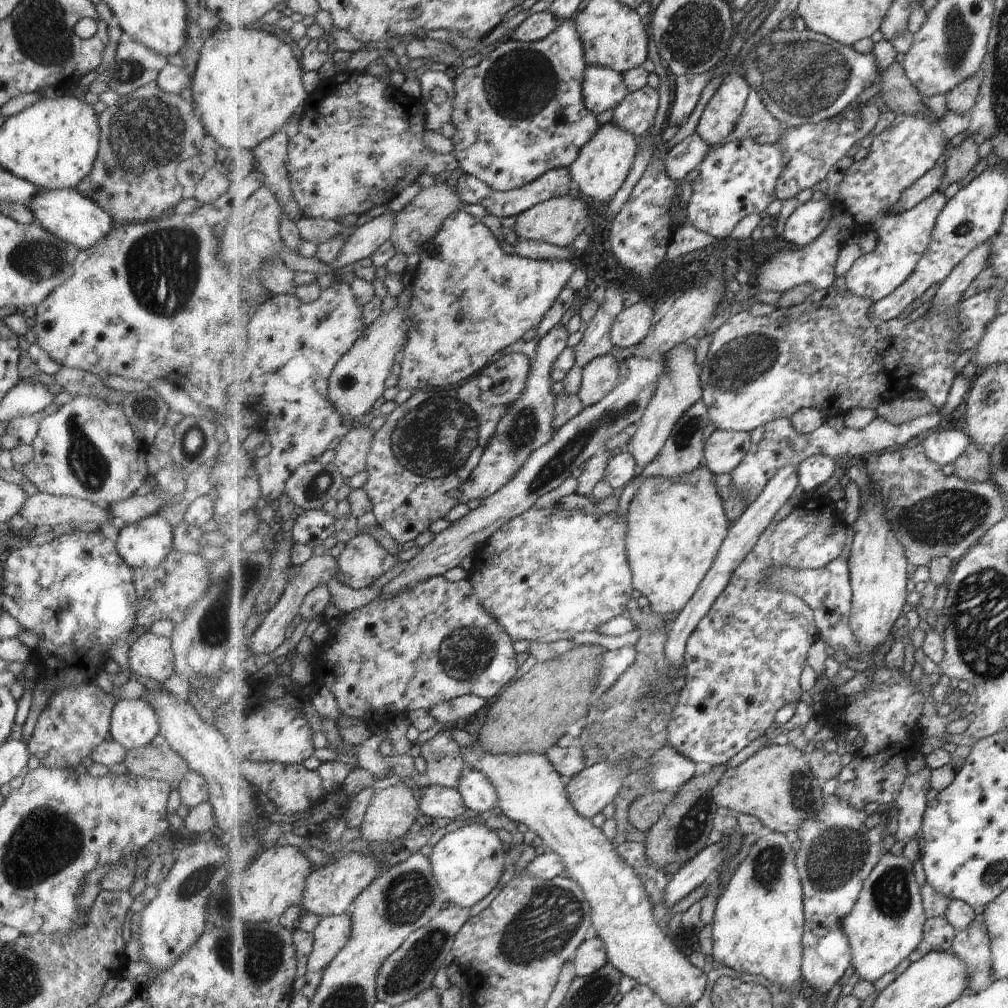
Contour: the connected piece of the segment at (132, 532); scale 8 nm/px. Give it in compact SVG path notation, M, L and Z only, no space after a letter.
M158 513L126 524L114 541L117 554L132 570L153 570L173 550L171 526Z

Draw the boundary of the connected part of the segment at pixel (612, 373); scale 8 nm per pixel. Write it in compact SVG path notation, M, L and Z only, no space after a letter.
M611 354L593 360L583 368L582 386L578 396L586 407L602 402L619 386L619 364Z

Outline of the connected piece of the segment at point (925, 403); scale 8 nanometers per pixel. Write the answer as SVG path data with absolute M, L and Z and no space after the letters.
M893 398L877 408L877 415L885 420L891 420L896 424L905 424L909 420L915 420L919 416L936 412L934 404L927 398L921 400L903 400L903 398Z

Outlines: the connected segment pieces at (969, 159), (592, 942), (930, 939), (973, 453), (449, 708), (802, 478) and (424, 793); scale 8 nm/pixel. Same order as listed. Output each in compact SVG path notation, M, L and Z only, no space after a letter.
M969 136L962 137L962 143L959 146L943 150L943 154L947 156L945 166L945 186L947 187L969 178L969 174L977 166L978 144L973 142Z
M592 934L582 946L579 946L578 954L573 962L575 974L585 977L601 970L609 963L605 952L605 942Z
M946 916L928 918L925 926L923 943L914 954L909 958L909 964L921 961L927 954L935 952L935 950L943 950L943 952L953 951L953 940L958 930L949 923Z
M977 444L967 446L962 456L954 463L954 475L970 482L983 483L991 478L991 456L988 450L979 450Z
M465 695L463 697L449 700L449 702L441 702L437 706L433 706L427 713L435 719L435 721L443 724L443 726L455 726L457 720L463 720L470 716L475 716L483 706L490 703L480 696Z
M823 454L807 458L799 466L799 481L802 492L815 493L815 490L823 484L827 484L829 478L835 474L838 465L834 459Z
M426 783L418 798L418 805L421 815L437 818L437 821L444 818L449 821L462 819L467 817L466 812L470 810L456 789Z

